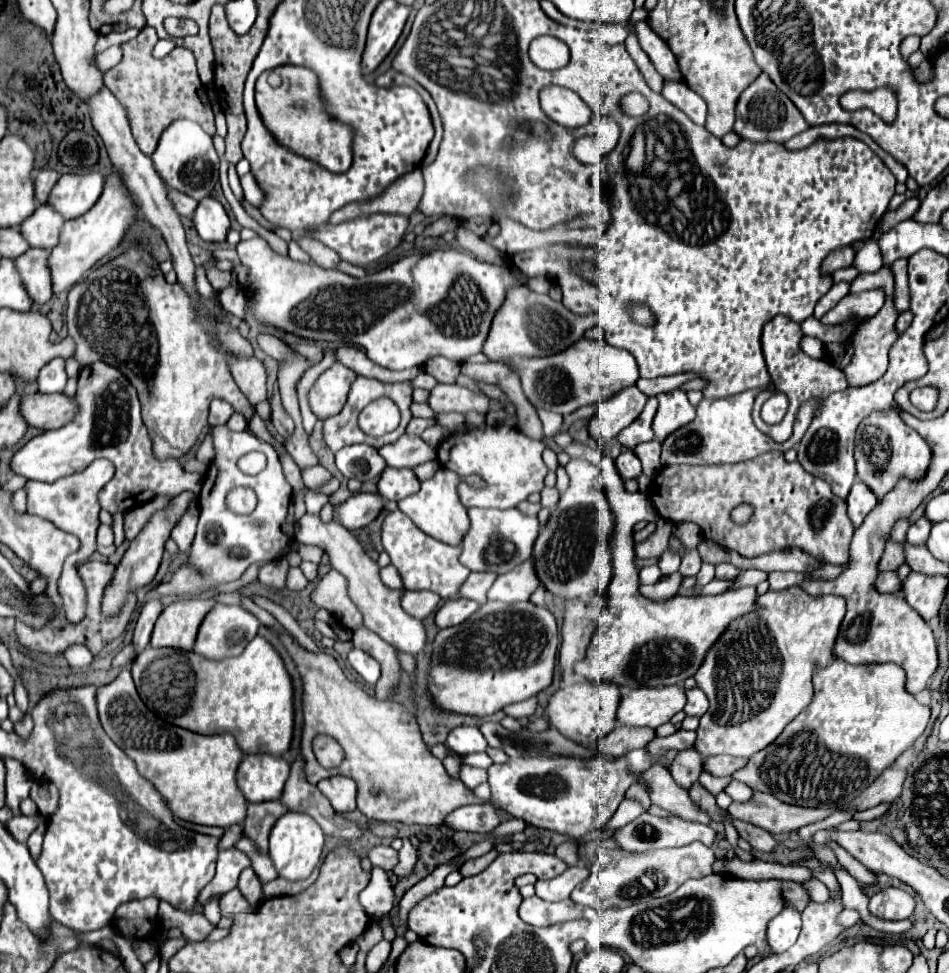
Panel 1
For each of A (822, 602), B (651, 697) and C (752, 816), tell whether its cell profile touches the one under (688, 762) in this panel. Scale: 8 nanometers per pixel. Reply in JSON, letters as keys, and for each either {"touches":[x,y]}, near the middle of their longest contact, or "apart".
{"A":{"touches":[698,752]},"B":"apart","C":"apart"}

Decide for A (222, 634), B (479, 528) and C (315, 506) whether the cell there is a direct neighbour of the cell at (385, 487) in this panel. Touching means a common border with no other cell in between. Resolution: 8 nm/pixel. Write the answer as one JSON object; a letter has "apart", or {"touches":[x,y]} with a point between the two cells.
{"A":"apart","B":"apart","C":"apart"}

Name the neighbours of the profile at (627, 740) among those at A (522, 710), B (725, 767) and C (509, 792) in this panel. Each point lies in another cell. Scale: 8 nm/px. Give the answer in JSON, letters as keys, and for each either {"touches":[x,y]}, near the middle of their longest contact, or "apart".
{"A":"apart","B":"apart","C":{"touches":[628,752]}}

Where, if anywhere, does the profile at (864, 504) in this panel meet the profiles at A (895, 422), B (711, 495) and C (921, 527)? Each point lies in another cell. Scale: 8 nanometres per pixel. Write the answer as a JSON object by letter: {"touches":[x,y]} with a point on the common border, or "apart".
{"A":{"touches":[868,487]},"B":{"touches":[848,514]},"C":"apart"}

